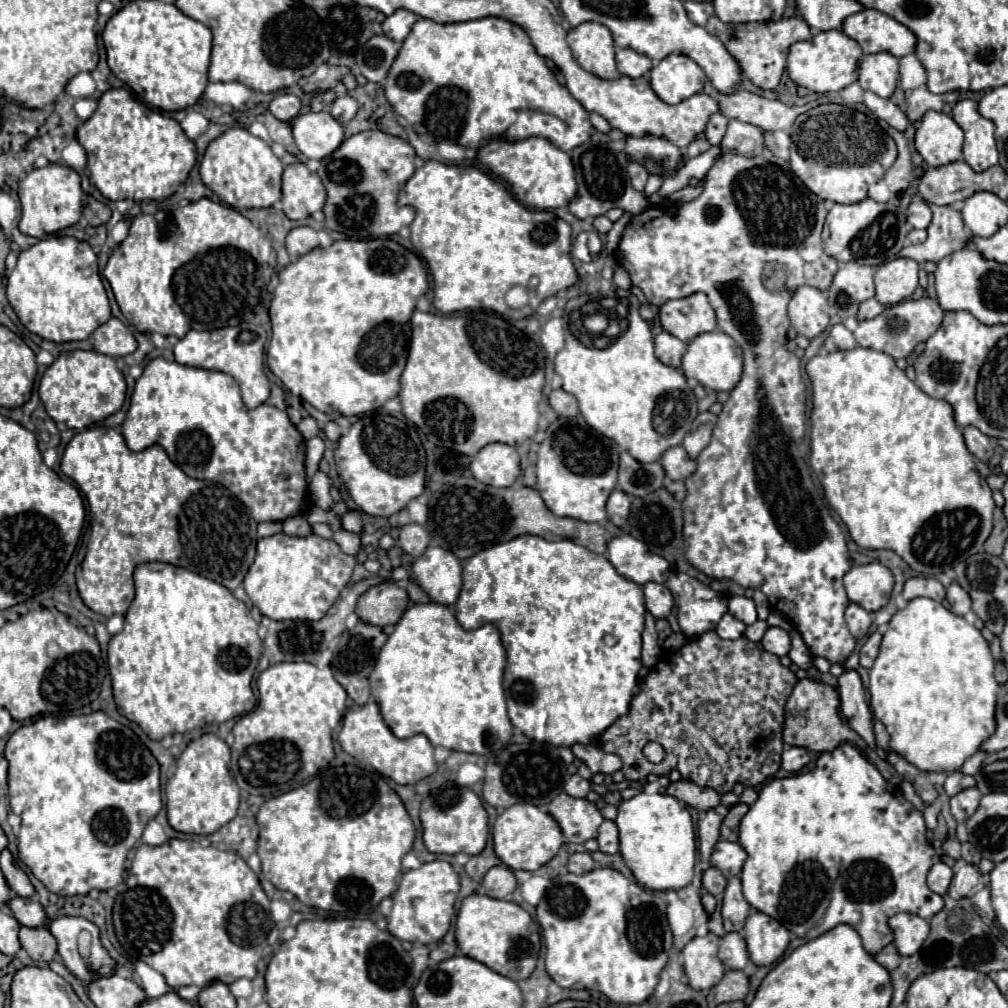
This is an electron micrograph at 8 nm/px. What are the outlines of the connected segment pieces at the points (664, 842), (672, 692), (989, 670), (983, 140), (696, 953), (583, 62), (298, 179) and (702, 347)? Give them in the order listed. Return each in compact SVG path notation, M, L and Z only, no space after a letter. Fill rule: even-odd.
M639 793L637 797L621 801L615 823L619 827L620 855L639 885L653 891L667 891L691 883L695 865L695 831L691 815L683 803L668 794Z
M707 631L703 633L701 637L693 637L689 639L681 649L677 651L667 651L657 665L663 665L663 667L657 667L653 671L649 671L647 677L643 677L639 681L639 691L637 695L633 697L631 701L631 707L629 707L629 713L619 717L609 729L605 729L597 739L595 739L595 745L607 753L613 753L613 755L619 755L623 759L623 765L625 765L625 779L629 781L643 781L647 779L647 775L655 773L655 775L665 775L669 773L671 769L677 769L681 773L683 779L687 781L693 781L695 785L699 787L711 787L715 789L717 793L727 793L731 791L731 787L735 783L743 783L747 787L755 787L755 785L763 785L771 775L775 775L781 767L781 753L783 753L783 739L781 739L781 731L783 731L783 707L787 703L787 697L791 695L795 683L797 683L797 677L795 673L789 669L789 667L783 667L779 657L777 655L771 655L767 651L763 651L761 647L757 647L757 643L749 641L747 637L739 637L735 641L723 641L719 639L719 635L715 631ZM649 741L657 741L659 745L663 745L665 749L665 759L659 763L659 765L653 765L651 761L647 761L647 757L643 755L643 747L649 743ZM633 763L639 763L639 769L633 769Z
M917 597L917 599L911 599L909 605L903 611L897 611L891 617L891 621L887 623L887 631L883 633L879 655L877 655L877 659L873 663L873 667L869 669L871 711L873 711L875 719L879 719L885 725L887 733L891 735L891 747L893 747L893 751L897 751L905 761L909 761L911 765L919 767L921 771L957 771L965 763L965 759L971 757L979 749L979 745L995 731L995 701L997 701L999 685L995 683L993 671L995 671L995 661L991 657L991 649L989 649L987 641L983 639L981 631L975 625L971 625L963 617L947 611L941 603L937 603L933 599Z
M963 99L953 105L953 119L965 131L963 157L973 171L985 171L999 161L995 147L995 125L977 111L977 101Z
M707 933L705 937L693 937L683 947L683 967L689 977L689 985L697 991L711 989L725 975L725 967L717 957L719 937Z
M581 23L567 33L567 43L573 51L577 63L601 77L601 79L617 79L619 71L615 65L615 43L607 27L601 23Z
M303 163L287 165L285 171L283 171L283 197L281 197L281 203L283 203L283 213L289 219L305 219L311 213L319 211L325 203L325 187L323 187L321 179L317 177L317 173L311 173Z
M711 331L711 333L697 335L687 345L687 353L683 355L681 367L683 367L685 377L697 379L703 387L709 387L713 391L731 391L741 379L743 353L739 351L739 345L729 335L725 335L723 331Z

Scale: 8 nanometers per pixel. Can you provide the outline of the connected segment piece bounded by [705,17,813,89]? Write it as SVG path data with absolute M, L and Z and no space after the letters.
M711 17L705 25L711 35L717 35L727 51L739 61L743 77L751 79L761 89L775 89L785 71L787 51L797 41L811 39L811 29L801 17L781 17L777 21L761 21L761 23L723 23L717 17Z

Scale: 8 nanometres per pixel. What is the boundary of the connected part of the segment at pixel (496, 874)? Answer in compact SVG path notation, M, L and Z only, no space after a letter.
M491 867L491 871L487 871L487 875L483 877L483 889L489 897L493 899L507 899L513 891L515 891L515 875L509 867Z

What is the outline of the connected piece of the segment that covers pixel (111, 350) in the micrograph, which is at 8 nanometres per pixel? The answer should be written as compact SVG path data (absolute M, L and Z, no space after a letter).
M111 317L93 333L93 349L97 353L117 359L133 353L137 349L137 341L119 319Z

